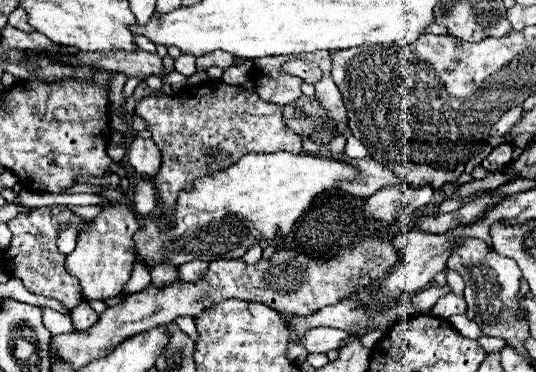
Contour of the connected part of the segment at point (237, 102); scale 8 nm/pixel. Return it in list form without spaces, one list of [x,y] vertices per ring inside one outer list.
[[[217,80],[185,86],[173,96],[147,96],[137,102],[135,112],[147,122],[147,130],[163,156],[161,170],[153,176],[153,184],[165,224],[175,216],[173,208],[179,192],[191,190],[195,180],[227,170],[245,154],[271,154],[279,150],[299,154],[303,144],[301,136],[283,126],[281,106],[261,100],[253,90]]]

